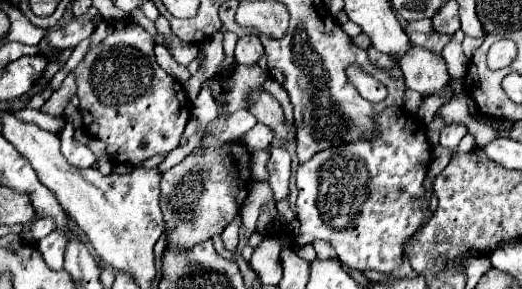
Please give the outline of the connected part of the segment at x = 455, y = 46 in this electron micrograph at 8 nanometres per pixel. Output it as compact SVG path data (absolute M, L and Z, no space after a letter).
M459 29L457 33L451 35L451 41L445 45L443 49L443 59L447 63L447 71L453 79L463 79L465 73L467 73L467 57L461 49L461 43L463 43L463 31Z

